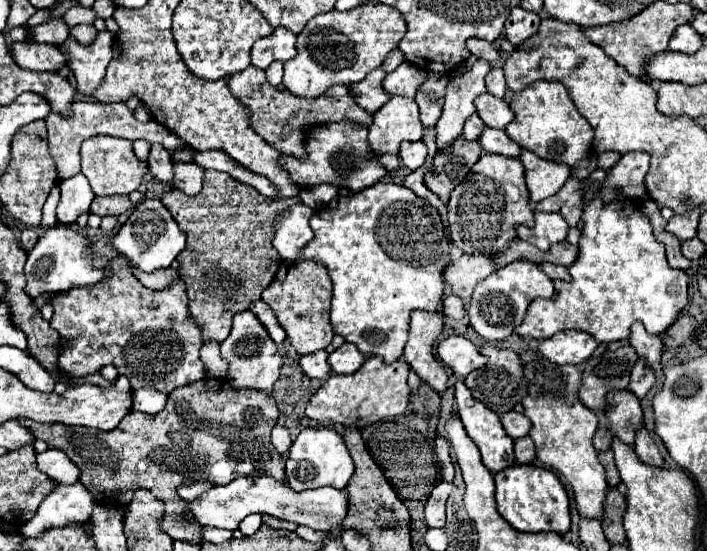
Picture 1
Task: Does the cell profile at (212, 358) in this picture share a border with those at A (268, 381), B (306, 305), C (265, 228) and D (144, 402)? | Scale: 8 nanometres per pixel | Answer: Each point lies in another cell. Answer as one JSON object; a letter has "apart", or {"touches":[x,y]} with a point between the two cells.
{"A":{"touches":[223,359]},"B":"apart","C":{"touches":[211,342]},"D":"apart"}

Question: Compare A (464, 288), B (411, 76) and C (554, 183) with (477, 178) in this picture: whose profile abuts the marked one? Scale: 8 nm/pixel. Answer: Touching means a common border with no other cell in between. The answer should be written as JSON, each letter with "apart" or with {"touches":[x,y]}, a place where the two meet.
{"A":{"touches":[477,253]},"B":"apart","C":{"touches":[525,182]}}

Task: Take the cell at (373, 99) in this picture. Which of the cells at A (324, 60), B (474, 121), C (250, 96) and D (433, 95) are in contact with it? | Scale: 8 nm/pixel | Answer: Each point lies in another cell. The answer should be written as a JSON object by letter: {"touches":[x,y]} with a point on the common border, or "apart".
{"A":{"touches":[364,77]},"B":"apart","C":{"touches":[357,102]},"D":"apart"}

